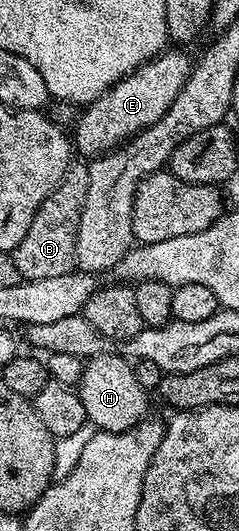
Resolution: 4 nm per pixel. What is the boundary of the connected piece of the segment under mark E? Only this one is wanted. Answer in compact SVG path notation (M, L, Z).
M170 48L145 62L138 70L134 70L127 78L122 78L98 95L86 110L77 115L73 123L72 146L75 151L89 156L101 156L118 149L124 142L130 141L135 134L156 124L172 108L182 86L190 78L192 58L181 54L181 49Z

